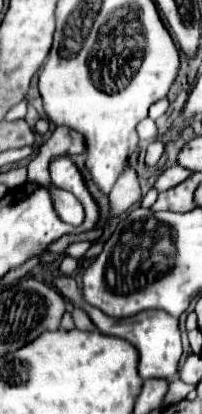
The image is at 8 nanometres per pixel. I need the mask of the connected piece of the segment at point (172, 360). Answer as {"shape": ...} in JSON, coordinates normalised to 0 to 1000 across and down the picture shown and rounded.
{"shape":[[[297,667],[277,676],[277,691],[287,691],[297,710],[327,725],[347,725],[347,734],[366,744],[396,744],[396,749],[416,749],[446,763],[446,773],[475,783],[475,792],[505,807],[614,816],[614,821],[634,821],[644,831],[663,831],[683,841],[683,855],[693,855],[683,899],[693,899],[693,908],[713,918],[723,913],[851,913],[871,903],[871,884],[881,884],[881,870],[901,860],[901,821],[891,821],[891,792],[881,792],[881,768],[871,763],[842,763],[832,754],[802,754],[802,749],[723,749],[723,754],[683,754],[683,763],[564,773],[564,768],[525,763],[505,749],[446,739],[416,725],[406,696],[376,686],[366,671]]]}

